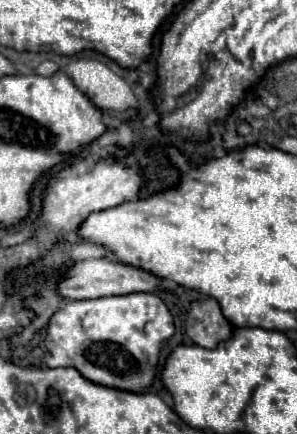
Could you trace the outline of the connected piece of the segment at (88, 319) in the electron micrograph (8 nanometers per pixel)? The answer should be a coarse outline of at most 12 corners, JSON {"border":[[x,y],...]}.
{"border":[[156,294],[74,300],[46,366],[152,384],[172,314]]}

